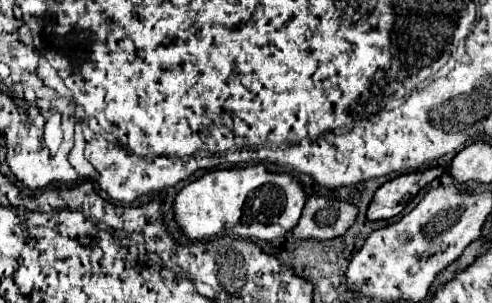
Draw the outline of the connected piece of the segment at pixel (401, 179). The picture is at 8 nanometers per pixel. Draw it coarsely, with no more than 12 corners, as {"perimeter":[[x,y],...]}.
{"perimeter":[[446,168],[396,176],[376,190],[370,220],[394,218]]}

